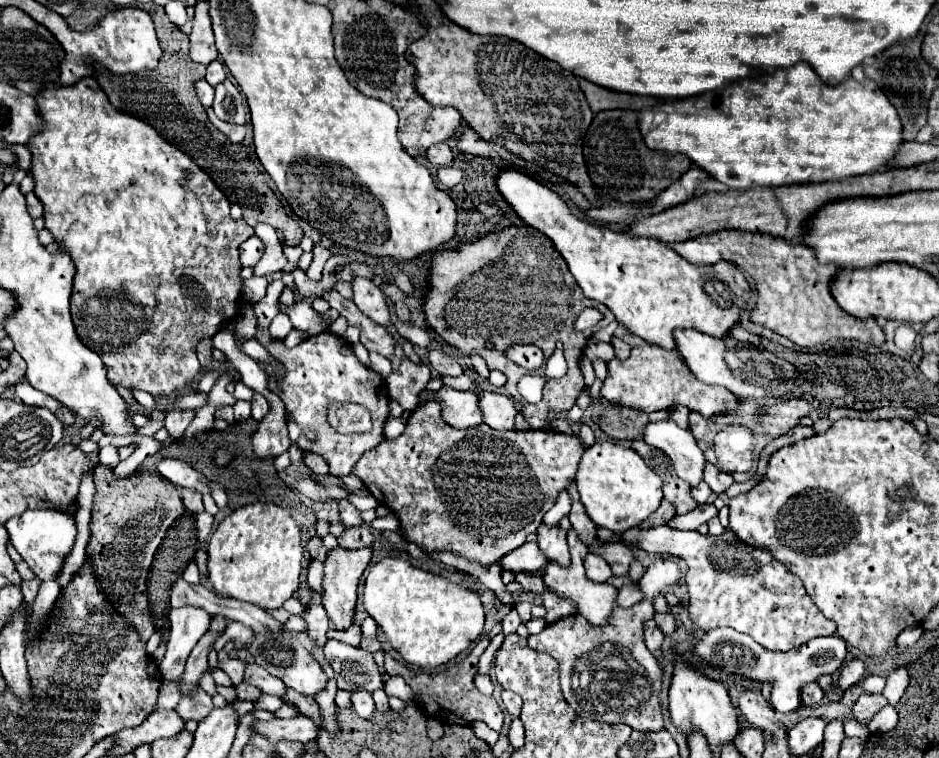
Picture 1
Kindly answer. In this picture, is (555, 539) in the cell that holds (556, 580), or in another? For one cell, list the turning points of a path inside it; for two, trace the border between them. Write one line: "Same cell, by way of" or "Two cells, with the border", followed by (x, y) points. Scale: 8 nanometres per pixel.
Two cells, with the border (548, 561), (557, 561), (559, 564), (561, 564), (562, 567), (569, 566), (570, 554), (566, 539), (567, 532)

